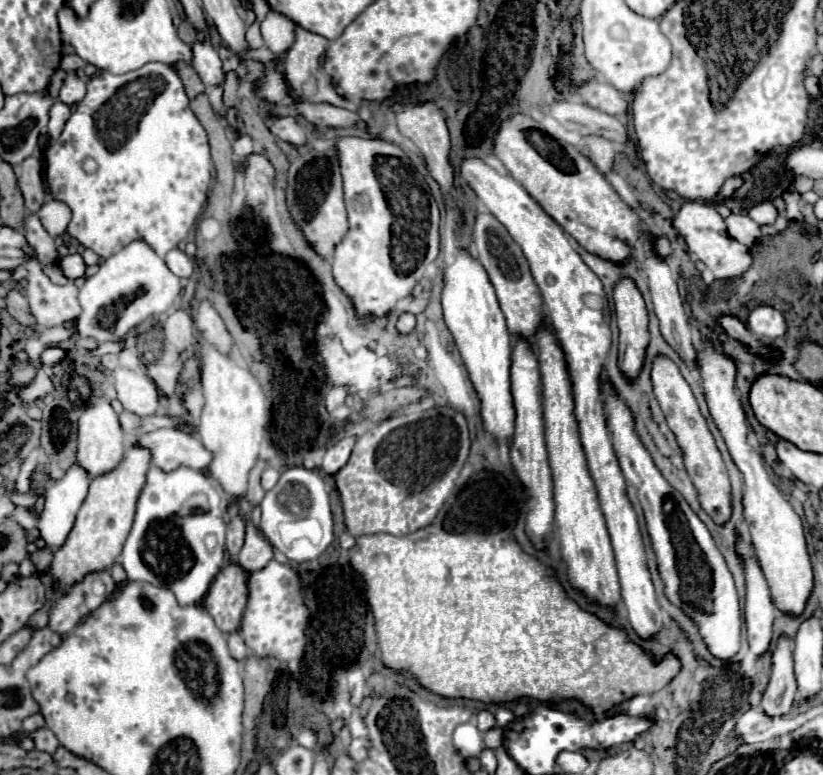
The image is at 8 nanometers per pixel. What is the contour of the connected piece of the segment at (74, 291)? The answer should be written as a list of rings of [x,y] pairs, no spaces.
[[[35,257],[25,265],[31,265],[31,285],[27,289],[27,299],[31,313],[41,327],[53,327],[67,321],[75,321],[81,313],[79,307],[79,287],[75,283],[55,285],[43,273],[43,267]]]

